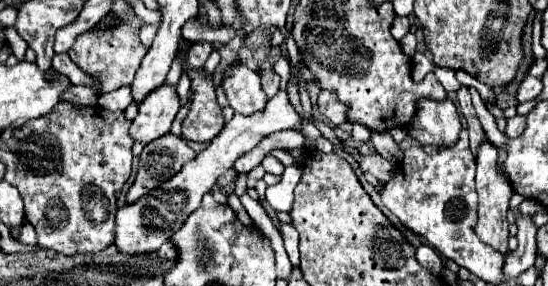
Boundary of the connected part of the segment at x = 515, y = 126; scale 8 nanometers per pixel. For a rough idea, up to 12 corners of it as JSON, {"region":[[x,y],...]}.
{"region":[[525,117],[507,119],[507,137],[519,137],[525,129]]}

